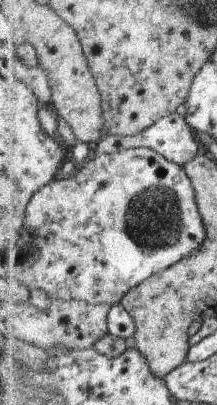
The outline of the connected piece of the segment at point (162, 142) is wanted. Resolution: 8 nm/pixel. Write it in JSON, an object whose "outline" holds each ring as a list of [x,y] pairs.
{"outline":[[[170,114],[162,120],[158,120],[156,124],[152,124],[150,128],[146,128],[144,132],[139,132],[134,136],[126,135],[114,135],[105,137],[99,143],[93,146],[96,154],[112,154],[114,152],[120,152],[123,149],[134,149],[138,147],[146,147],[155,150],[156,152],[162,153],[168,160],[174,161],[176,164],[182,165],[192,162],[197,155],[196,152],[200,150],[200,144],[198,140],[194,138],[194,130],[189,125],[189,122],[180,116],[180,114]]]}

